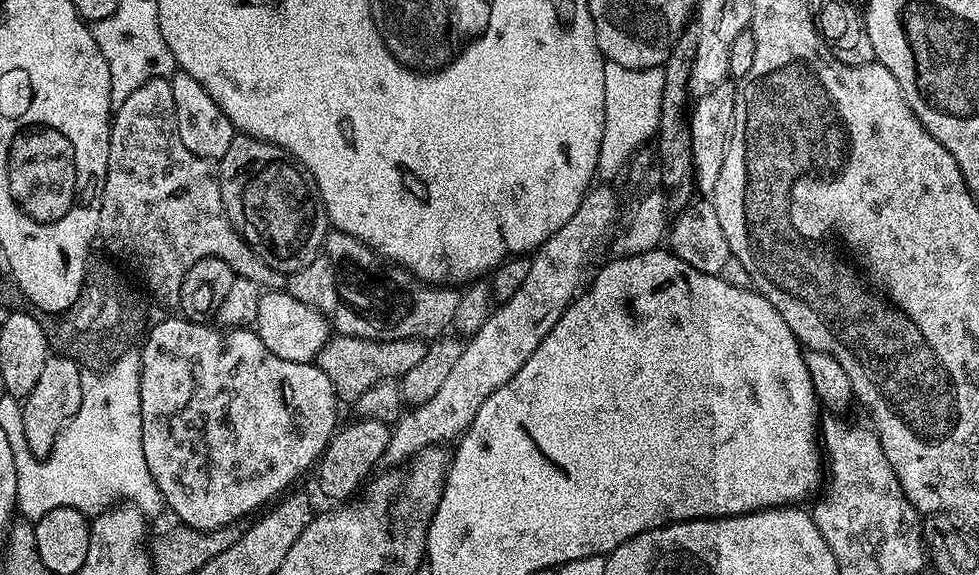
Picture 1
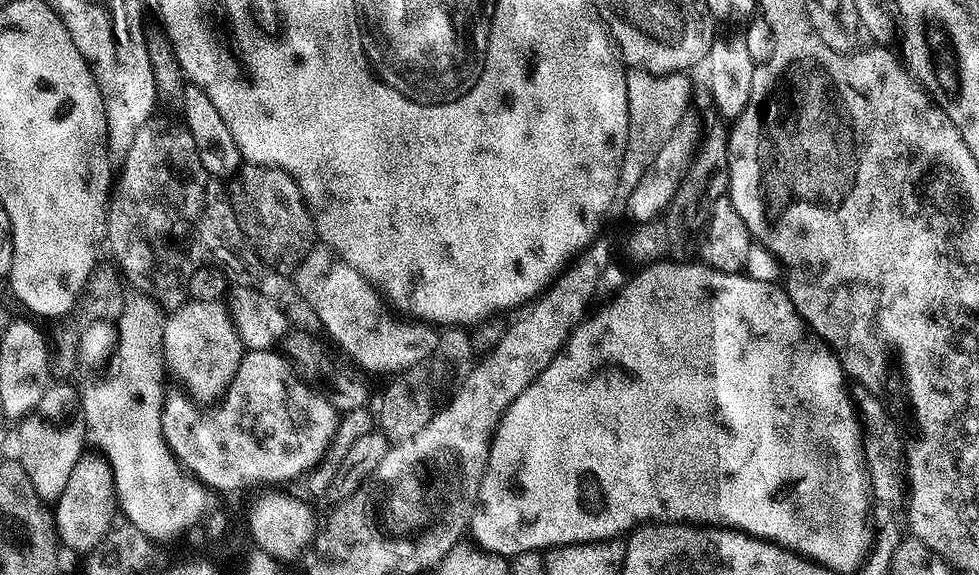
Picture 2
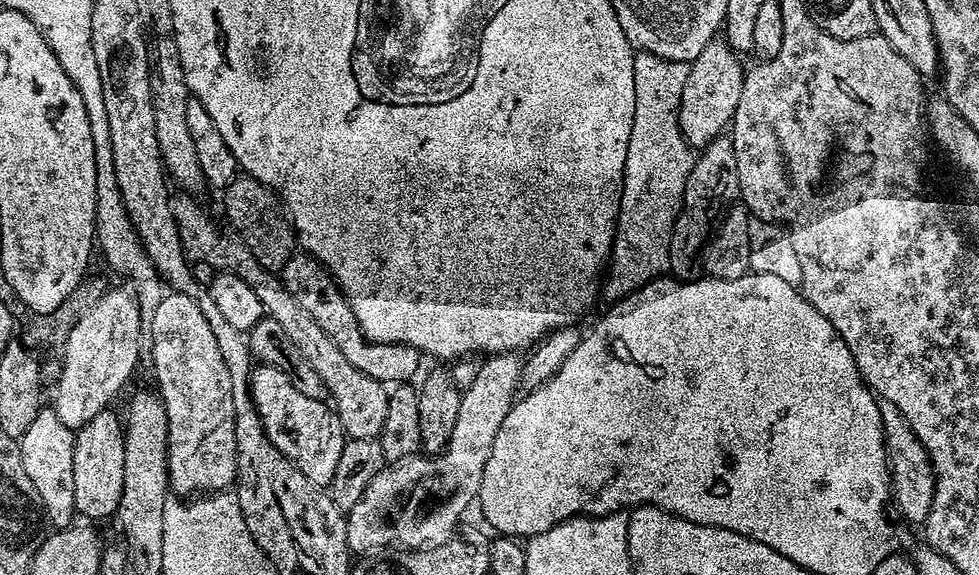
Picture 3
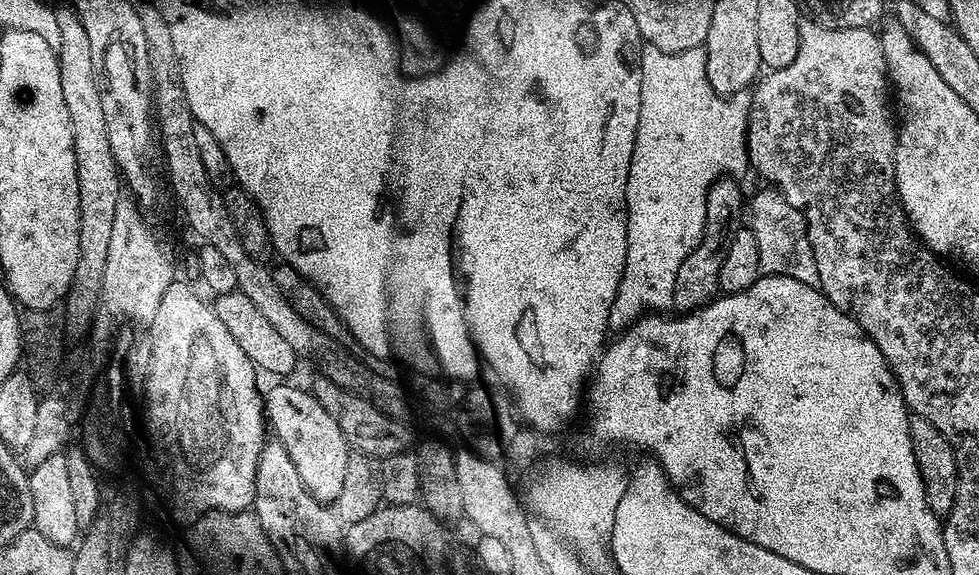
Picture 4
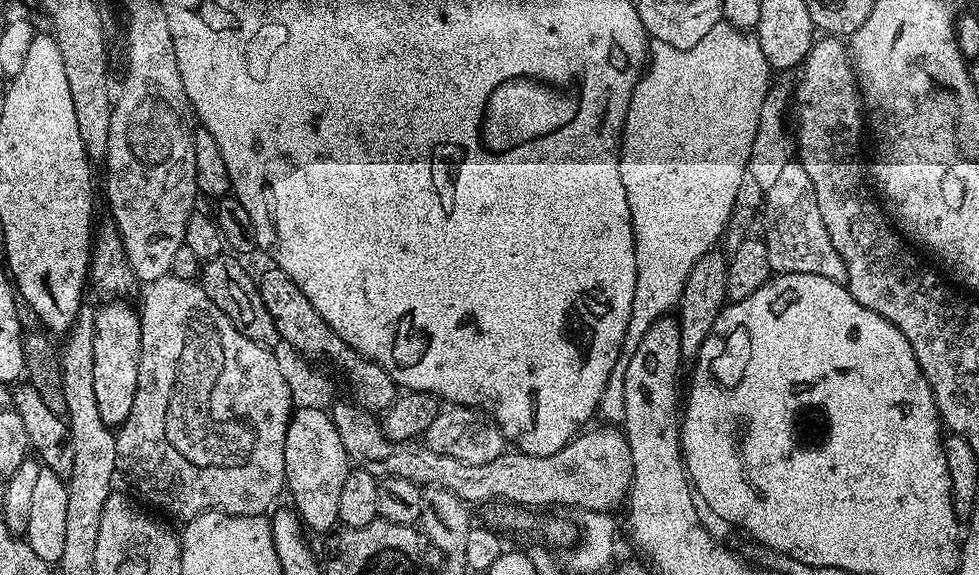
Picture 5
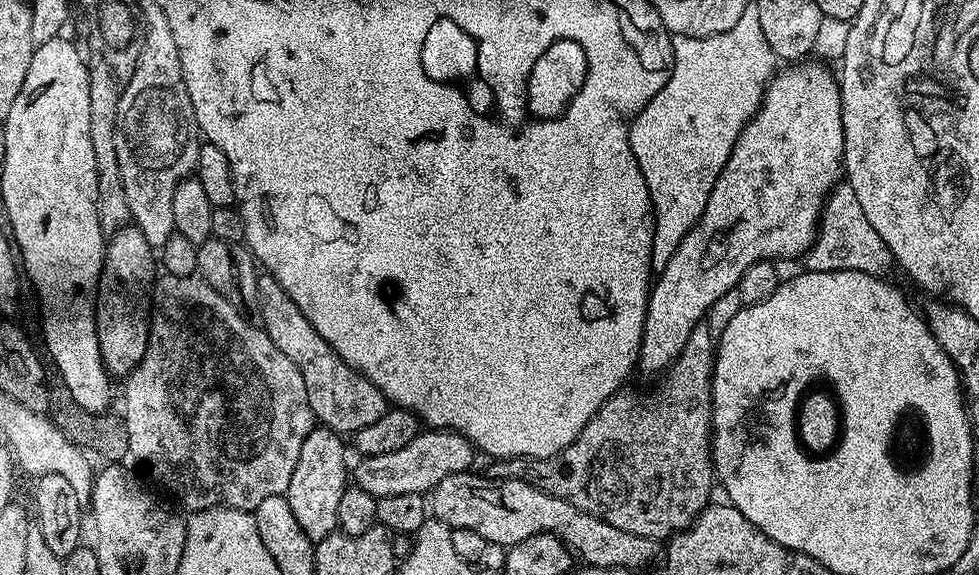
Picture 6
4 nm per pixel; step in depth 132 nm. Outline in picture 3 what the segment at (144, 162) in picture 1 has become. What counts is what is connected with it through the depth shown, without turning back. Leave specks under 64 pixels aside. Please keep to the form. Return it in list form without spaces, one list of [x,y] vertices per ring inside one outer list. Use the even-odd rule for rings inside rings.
[[[180,194],[180,197],[171,201],[173,216],[176,219],[177,229],[180,231],[181,246],[184,248],[184,255],[189,261],[204,260],[215,270],[222,272],[233,272],[238,278],[245,280],[258,294],[262,302],[265,313],[274,318],[274,322],[279,322],[282,330],[286,330],[286,338],[298,346],[302,358],[322,378],[330,397],[331,407],[334,409],[345,437],[349,440],[375,440],[379,437],[382,426],[386,422],[386,408],[388,406],[389,389],[383,384],[379,384],[374,378],[362,374],[358,366],[354,366],[334,346],[330,334],[310,318],[310,313],[306,311],[286,290],[281,277],[275,272],[268,272],[260,263],[258,258],[250,254],[250,250],[239,236],[231,231],[222,229],[216,225],[216,220],[210,213],[204,212],[204,208],[199,204],[199,199],[188,194]]]

